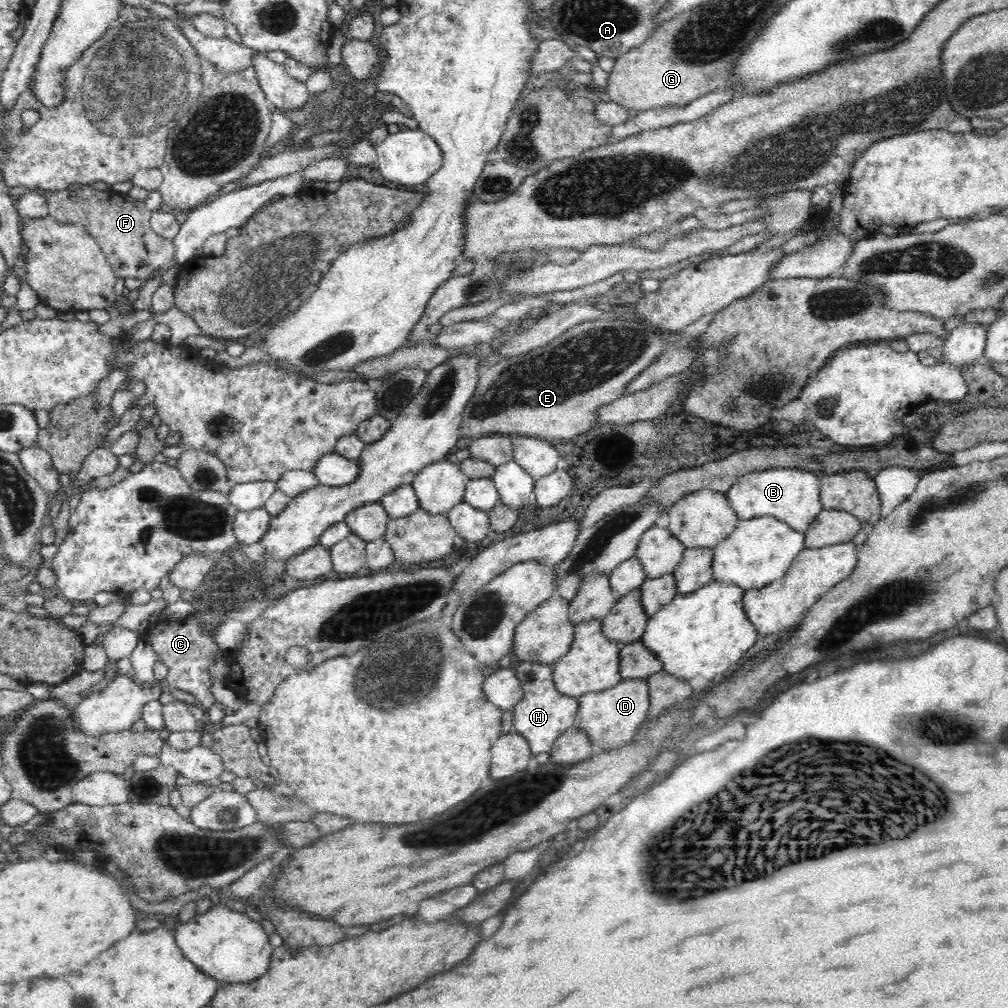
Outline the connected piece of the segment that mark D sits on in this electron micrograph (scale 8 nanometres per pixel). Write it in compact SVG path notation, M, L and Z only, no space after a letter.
M646 678L621 680L616 686L603 691L588 692L577 697L579 711L576 727L584 729L597 749L616 748L627 742L639 724L647 718L649 709L649 686Z

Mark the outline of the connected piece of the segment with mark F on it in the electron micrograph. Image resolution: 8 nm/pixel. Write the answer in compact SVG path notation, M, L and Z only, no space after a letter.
M83 185L81 188L68 186L62 191L54 191L47 198L47 205L50 217L57 223L77 224L93 237L107 256L108 262L118 278L140 278L142 280L151 278L156 270L165 267L165 264L175 258L174 241L162 238L154 232L149 223L151 213L146 210L145 203L134 200L124 193L117 193L112 190L100 191L87 185Z

